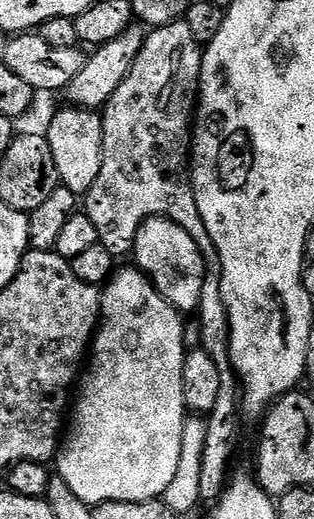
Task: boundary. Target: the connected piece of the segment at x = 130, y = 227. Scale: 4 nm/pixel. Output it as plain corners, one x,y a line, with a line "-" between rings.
179,20
168,24
167,26
159,26
151,29
147,33
144,44
140,48
140,52
136,56
136,60
132,64
132,68
128,72
128,76
124,76
124,80
120,84
120,88
116,88
116,92
112,92
112,96
106,101
104,109
101,111
102,115
102,163
100,164
100,176
96,176
96,184
92,184
92,188
84,196
84,212
92,220
92,228
96,228
98,233
98,245
108,248
108,252
115,260
122,260
122,257
129,255
134,248
134,237
140,228
140,224
144,224
144,220
149,218
167,218
176,224
180,224
180,228
184,228
184,232
188,232
192,236
192,240
196,240
196,248
200,248
200,256
206,265
206,289
204,291
204,310
206,306
206,342
204,342
204,349
208,352
208,356
212,356
212,360
216,360
216,364
220,368
222,375
220,376
220,393
216,400
216,408
212,408
208,417
205,419
206,436
204,438
204,460
200,460
200,492
199,499
210,500
217,499
218,495
226,488
228,475
231,473
230,461
234,458
234,441
238,438
238,418
240,414
240,387
238,379
231,373
232,367
230,365
230,325
228,324
228,316
224,308
224,300
220,292
220,256
214,251
212,240
208,236
208,228
204,228
204,220
200,220
200,208
196,208
196,196
194,195
194,187
192,185
192,123
196,113
196,103
198,100
198,81
200,80
200,72
202,71
202,55
204,53
203,47
196,40
196,36
192,36
192,32
188,28
185,20

